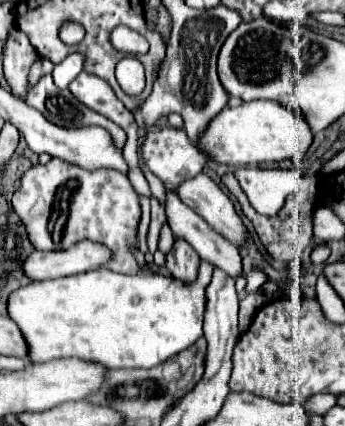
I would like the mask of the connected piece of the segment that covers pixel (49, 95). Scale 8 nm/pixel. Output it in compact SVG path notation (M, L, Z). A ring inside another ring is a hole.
M52 74L42 76L40 82L30 88L26 104L42 112L42 116L60 124L62 128L82 128L97 124L109 131L119 150L125 145L127 137L122 128L98 112L86 108L74 98L74 94L70 94L68 88L60 90L56 84L52 84Z

